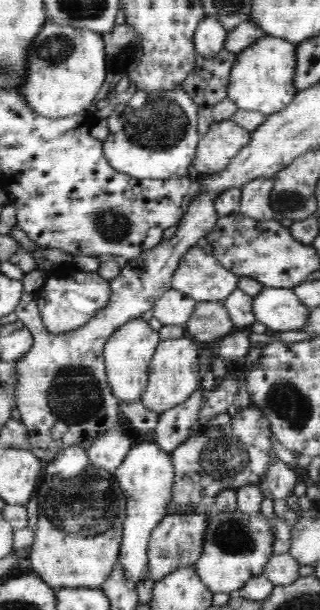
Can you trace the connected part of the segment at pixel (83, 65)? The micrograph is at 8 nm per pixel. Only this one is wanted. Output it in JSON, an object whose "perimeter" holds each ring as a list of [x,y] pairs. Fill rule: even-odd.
{"perimeter":[[[49,20],[38,34],[37,40],[29,54],[29,76],[25,84],[17,92],[23,94],[26,101],[39,114],[49,118],[63,118],[67,115],[81,114],[93,110],[95,97],[101,90],[106,79],[106,47],[102,34],[86,27],[62,25]]]}

